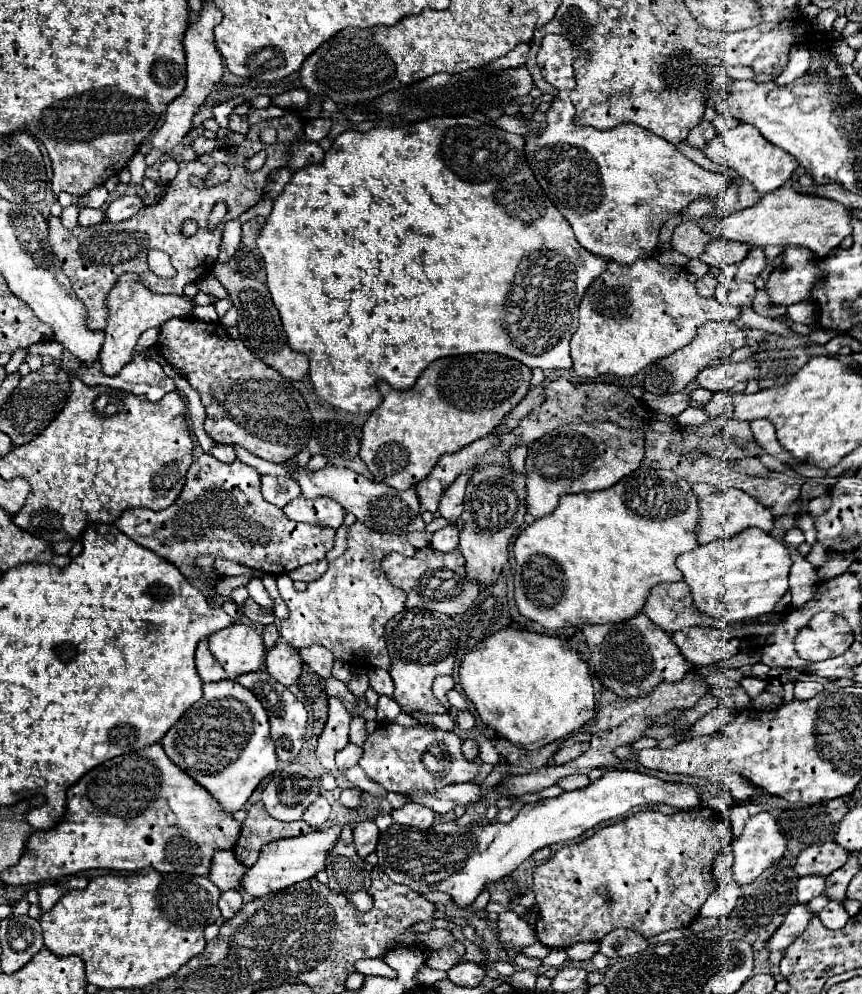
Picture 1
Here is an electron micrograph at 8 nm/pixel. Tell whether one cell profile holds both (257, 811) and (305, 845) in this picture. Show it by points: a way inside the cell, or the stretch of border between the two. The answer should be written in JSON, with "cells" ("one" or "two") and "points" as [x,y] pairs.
{"cells":"two","points":[[247,868],[257,864],[260,852],[266,844],[276,840],[283,840],[284,838],[300,837],[308,834],[313,829]]}

